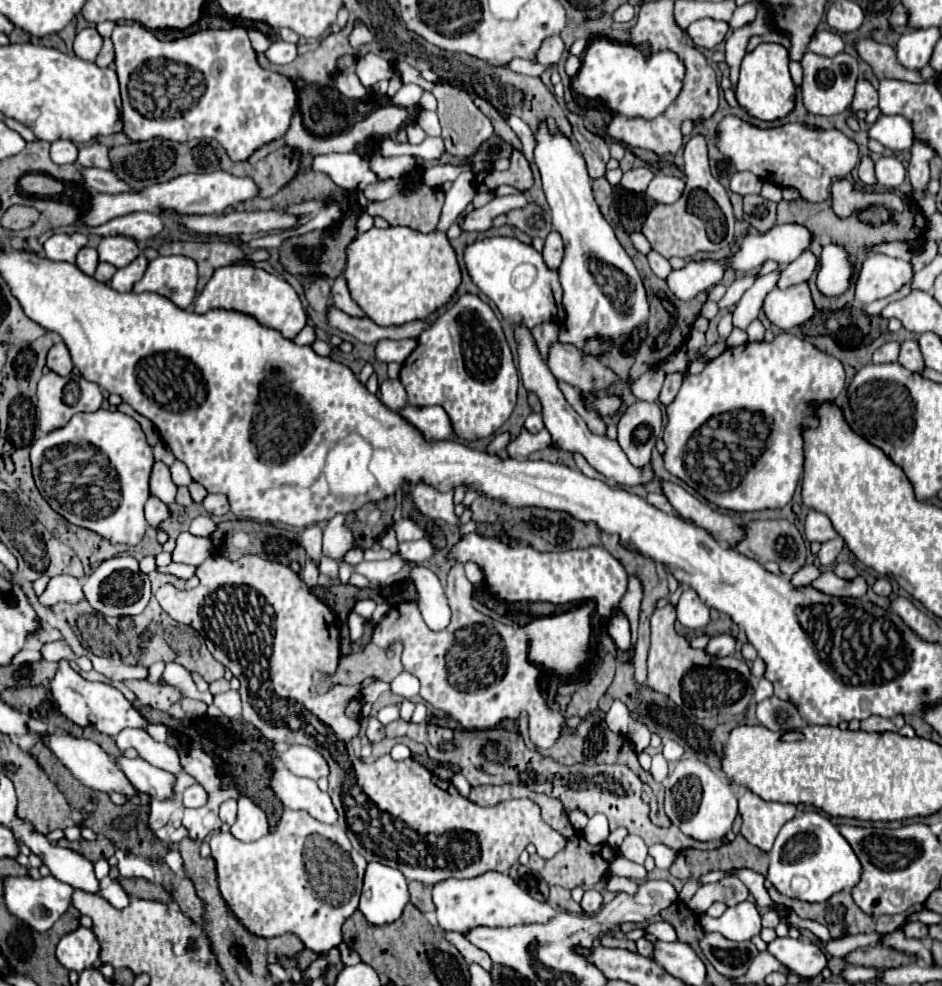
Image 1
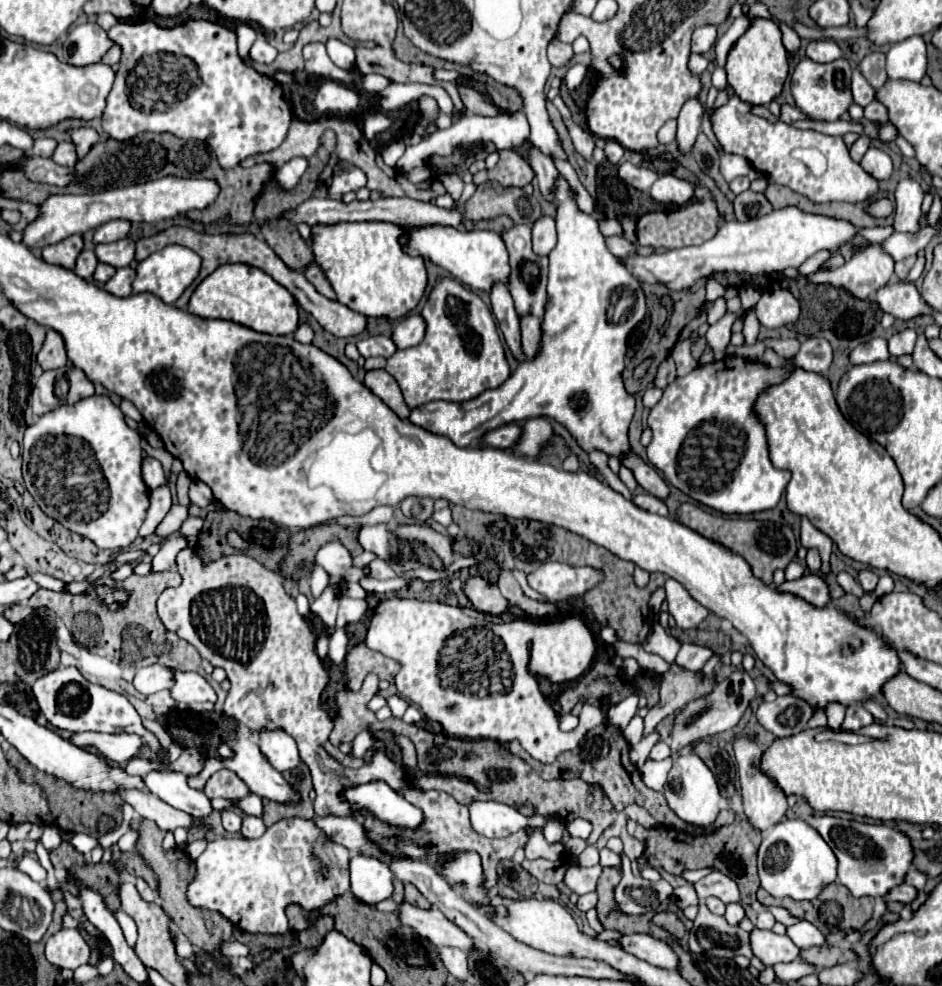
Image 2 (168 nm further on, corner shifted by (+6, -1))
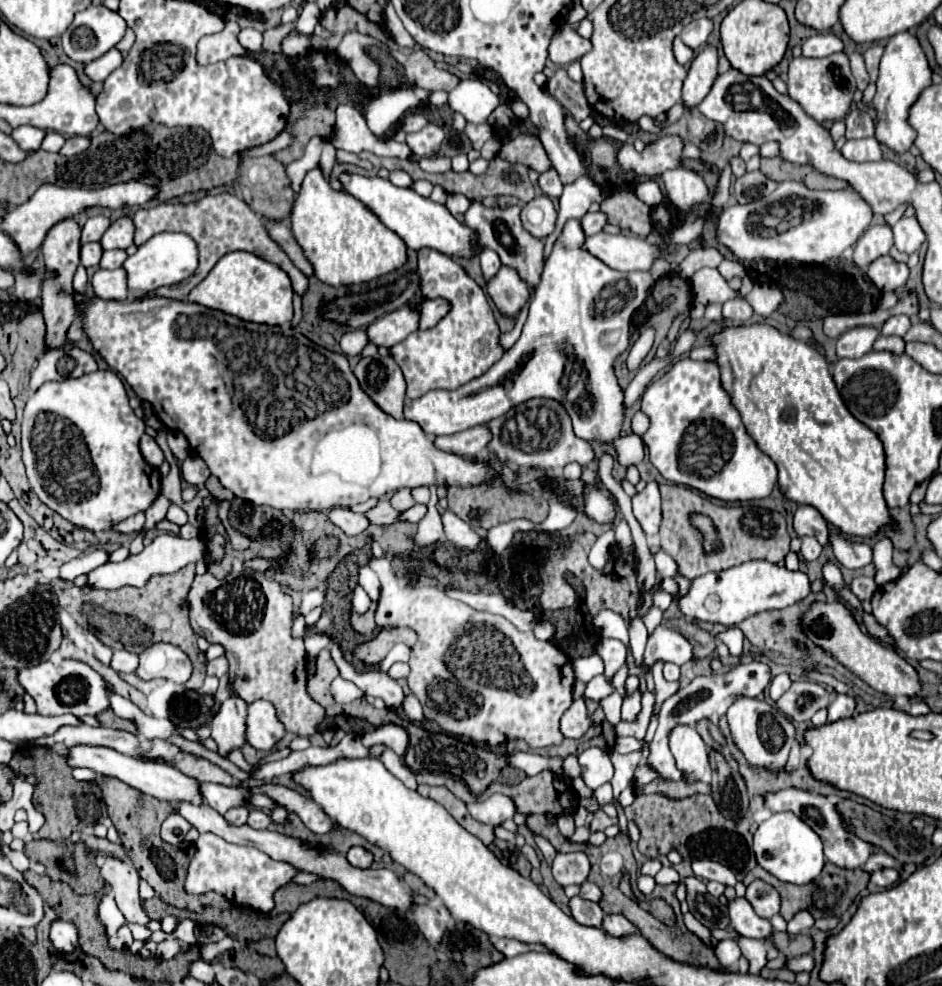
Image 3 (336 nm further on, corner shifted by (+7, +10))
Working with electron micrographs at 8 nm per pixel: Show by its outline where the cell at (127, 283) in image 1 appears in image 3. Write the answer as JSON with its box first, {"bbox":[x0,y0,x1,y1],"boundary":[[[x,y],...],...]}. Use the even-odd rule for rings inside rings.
{"bbox":[91,268,127,300],"boundary":[[[123,268],[117,270],[97,270],[91,278],[91,286],[97,298],[101,300],[127,300],[127,276]]]}

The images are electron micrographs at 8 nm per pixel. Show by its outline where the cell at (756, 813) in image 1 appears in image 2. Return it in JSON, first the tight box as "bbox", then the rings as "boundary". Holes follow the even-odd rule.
{"bbox":[734,739,788,831],"boundary":[[[736,739],[734,741],[734,753],[736,753],[736,763],[738,763],[738,773],[740,773],[740,791],[742,791],[742,809],[744,815],[748,819],[748,823],[758,829],[758,831],[768,831],[770,827],[774,827],[786,813],[788,805],[786,805],[786,797],[784,793],[766,777],[760,775],[760,755],[762,755],[762,747],[756,745],[752,739]]]}

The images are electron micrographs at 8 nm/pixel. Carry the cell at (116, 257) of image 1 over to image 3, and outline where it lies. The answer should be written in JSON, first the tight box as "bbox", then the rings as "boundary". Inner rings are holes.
{"bbox":[101,216,135,250],"boundary":[[[121,216],[107,228],[107,232],[101,238],[101,246],[103,250],[113,250],[113,248],[125,250],[133,244],[133,234],[135,234],[133,220],[129,216]]]}

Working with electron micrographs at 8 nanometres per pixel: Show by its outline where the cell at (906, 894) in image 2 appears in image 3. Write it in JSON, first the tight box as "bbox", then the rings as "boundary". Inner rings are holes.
{"bbox":[871,868,899,888],"boundary":[[[881,868],[877,872],[871,872],[871,882],[875,882],[881,888],[889,888],[899,882],[899,872],[895,868]]]}

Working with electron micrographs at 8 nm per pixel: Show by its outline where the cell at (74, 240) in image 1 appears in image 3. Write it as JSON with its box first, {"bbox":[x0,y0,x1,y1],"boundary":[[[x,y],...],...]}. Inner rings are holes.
{"bbox":[41,218,81,348],"boundary":[[[65,218],[61,222],[57,222],[45,236],[43,244],[41,244],[41,252],[45,258],[45,274],[43,274],[43,316],[45,316],[45,324],[47,324],[47,346],[49,348],[69,348],[65,344],[67,338],[67,330],[71,326],[71,322],[75,320],[75,300],[71,296],[73,288],[71,288],[71,280],[73,274],[79,266],[79,236],[81,236],[81,228],[73,218]]]}

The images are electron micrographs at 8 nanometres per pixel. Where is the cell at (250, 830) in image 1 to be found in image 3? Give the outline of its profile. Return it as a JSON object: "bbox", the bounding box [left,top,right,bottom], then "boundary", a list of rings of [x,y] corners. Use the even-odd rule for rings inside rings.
{"bbox":[247,808,271,830],"boundary":[[[253,808],[253,810],[249,812],[249,820],[247,820],[247,824],[249,824],[251,828],[263,830],[263,828],[267,828],[267,826],[271,824],[271,818],[269,818],[269,814],[267,814],[267,812]]]}

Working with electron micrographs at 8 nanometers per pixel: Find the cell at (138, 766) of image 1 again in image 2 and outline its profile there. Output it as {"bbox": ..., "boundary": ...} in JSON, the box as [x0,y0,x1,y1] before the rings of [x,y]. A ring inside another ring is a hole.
{"bbox":[144,769,212,819],"boundary":[[[168,769],[150,771],[148,775],[144,775],[144,785],[152,795],[192,815],[194,819],[212,813],[210,799],[204,793],[188,787],[186,775],[180,775],[178,771],[168,771]]]}

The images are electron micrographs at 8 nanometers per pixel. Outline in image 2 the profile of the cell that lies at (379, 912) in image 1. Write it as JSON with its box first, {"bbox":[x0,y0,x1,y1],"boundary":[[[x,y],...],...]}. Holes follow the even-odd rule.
{"bbox":[350,855,394,907],"boundary":[[[356,855],[350,859],[352,893],[364,905],[374,907],[394,895],[394,875],[386,863],[374,857]]]}

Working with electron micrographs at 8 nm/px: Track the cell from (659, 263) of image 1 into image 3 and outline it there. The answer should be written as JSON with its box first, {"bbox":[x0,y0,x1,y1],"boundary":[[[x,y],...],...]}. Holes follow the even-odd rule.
{"bbox":[581,212,605,236],"boundary":[[[587,212],[587,214],[583,214],[581,216],[581,228],[583,228],[583,232],[587,234],[587,236],[593,236],[593,234],[597,234],[597,232],[601,232],[601,228],[605,226],[605,216],[603,216],[603,212]]]}

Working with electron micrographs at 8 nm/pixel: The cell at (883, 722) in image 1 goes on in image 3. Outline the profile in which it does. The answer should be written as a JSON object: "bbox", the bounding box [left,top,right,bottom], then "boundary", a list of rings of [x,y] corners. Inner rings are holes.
{"bbox":[827,694,855,722],"boundary":[[[837,694],[827,708],[827,722],[849,718],[855,710],[855,698],[851,694]]]}

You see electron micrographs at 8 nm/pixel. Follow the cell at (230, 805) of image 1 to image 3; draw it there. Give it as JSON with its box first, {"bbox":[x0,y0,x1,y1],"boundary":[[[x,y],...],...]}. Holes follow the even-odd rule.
{"bbox":[223,808,249,826],"boundary":[[[231,808],[223,814],[227,824],[231,826],[243,826],[247,822],[247,816],[249,816],[249,808]]]}

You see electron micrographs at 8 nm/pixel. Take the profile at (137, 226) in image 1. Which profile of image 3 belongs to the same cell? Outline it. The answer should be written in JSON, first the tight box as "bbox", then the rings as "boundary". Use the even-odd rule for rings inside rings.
{"bbox":[81,214,111,244],"boundary":[[[101,214],[89,218],[85,222],[83,230],[81,230],[81,244],[85,244],[85,242],[99,242],[101,236],[103,236],[103,232],[109,228],[109,224],[111,224],[109,218],[101,216]]]}

